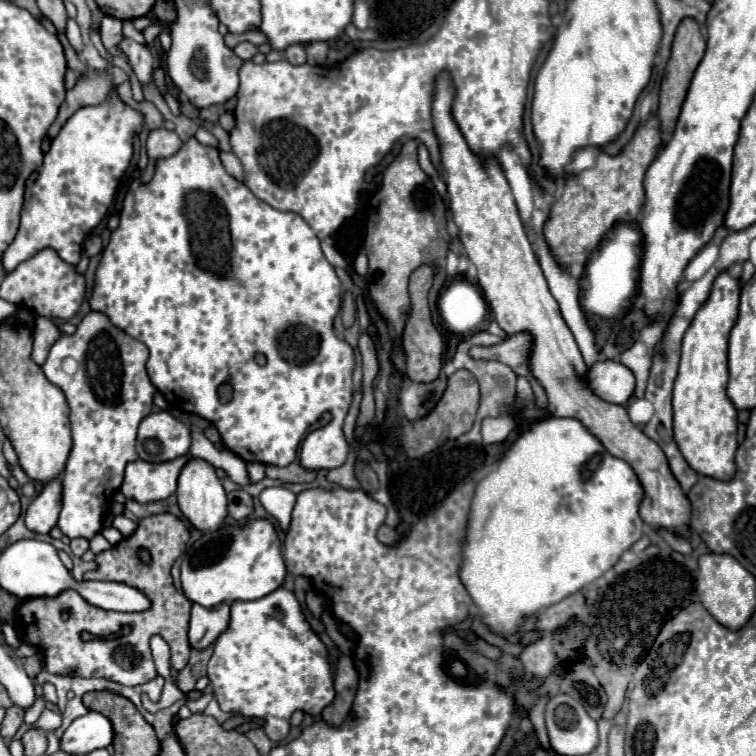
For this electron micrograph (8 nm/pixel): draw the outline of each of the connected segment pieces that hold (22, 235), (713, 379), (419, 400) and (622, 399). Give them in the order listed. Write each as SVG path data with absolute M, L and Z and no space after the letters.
M112 92L102 104L82 106L66 120L58 136L52 140L50 150L44 154L42 172L26 192L20 230L2 258L8 272L48 246L52 246L68 264L80 262L86 236L106 216L120 184L120 176L130 166L134 154L132 140L142 128L142 112L124 104L118 92Z
M722 272L712 288L708 302L696 312L682 340L680 370L674 382L674 442L684 460L700 476L730 480L736 474L736 408L726 394L728 384L728 336L738 316L740 284Z
M444 374L430 384L416 384L408 378L404 378L402 396L400 396L402 414L408 420L416 420L416 418L424 416L440 400L444 388L446 388L446 376Z
M602 360L586 372L588 388L610 404L626 404L634 394L634 374L616 360Z

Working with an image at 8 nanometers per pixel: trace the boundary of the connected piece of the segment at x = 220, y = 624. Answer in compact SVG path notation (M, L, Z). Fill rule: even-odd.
M226 602L204 608L200 604L192 604L192 620L190 620L190 646L192 648L206 648L216 642L216 638L228 628L230 622L230 606Z

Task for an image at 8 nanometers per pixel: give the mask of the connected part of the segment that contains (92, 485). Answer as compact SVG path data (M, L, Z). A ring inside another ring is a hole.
M90 312L84 316L84 320L78 324L76 334L62 336L50 350L50 356L46 364L42 366L46 378L62 388L66 394L66 400L70 404L70 424L72 424L72 450L64 468L62 476L62 512L58 518L58 528L68 538L92 538L102 530L102 518L108 512L108 506L112 502L112 494L120 488L124 468L128 462L134 462L138 458L136 454L136 430L142 418L146 418L152 412L152 398L156 388L152 386L148 374L146 374L146 360L148 360L148 348L116 328L106 314L102 312ZM66 358L74 358L78 362L78 372L68 376L62 368L62 362Z

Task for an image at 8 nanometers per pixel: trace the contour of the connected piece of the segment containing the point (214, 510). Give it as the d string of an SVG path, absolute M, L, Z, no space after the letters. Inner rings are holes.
M190 458L188 464L182 468L180 476L178 476L178 506L182 510L182 514L190 520L190 524L198 530L214 530L218 528L218 524L224 522L226 518L226 492L220 484L220 478L216 476L216 468L212 464L208 464L206 460L200 458Z

